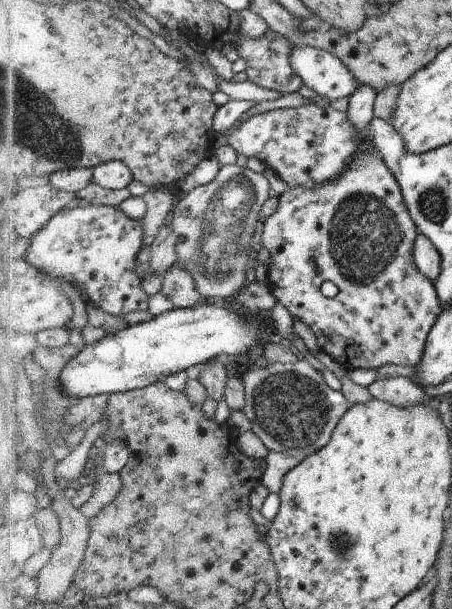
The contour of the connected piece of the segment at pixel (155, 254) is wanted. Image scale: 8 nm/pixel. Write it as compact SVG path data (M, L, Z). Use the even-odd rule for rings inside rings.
M167 222L156 236L151 252L151 270L155 273L167 273L180 260L178 253L179 235Z

